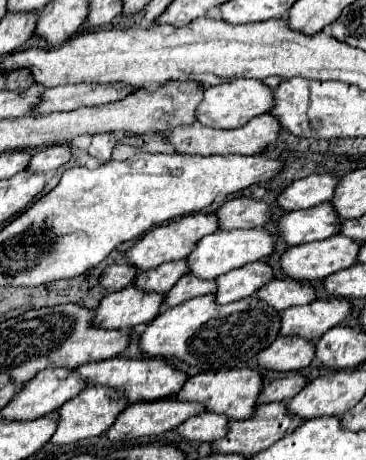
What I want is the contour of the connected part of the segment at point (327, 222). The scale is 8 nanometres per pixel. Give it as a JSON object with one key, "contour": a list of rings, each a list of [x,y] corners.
{"contour":[[[319,204],[307,210],[295,210],[279,218],[277,234],[287,246],[325,240],[337,234],[339,218],[329,204]]]}

